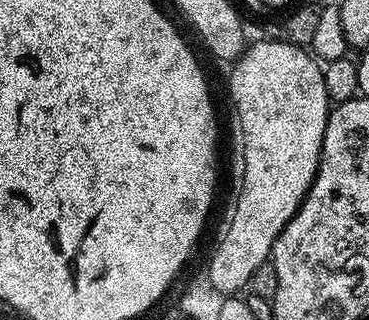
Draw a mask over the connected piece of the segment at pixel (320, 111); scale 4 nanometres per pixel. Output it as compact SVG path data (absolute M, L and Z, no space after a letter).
M264 38L265 40L257 40L248 45L245 51L237 57L232 65L233 73L229 76L229 96L233 99L233 108L237 111L237 124L241 127L241 160L245 163L245 169L241 172L241 189L237 192L237 205L233 208L233 217L229 220L229 229L225 232L225 237L217 244L217 249L213 252L213 257L209 260L207 273L216 290L224 294L237 294L240 288L244 289L249 283L251 274L255 274L255 270L259 270L259 266L263 266L272 257L273 247L279 238L279 234L283 230L283 226L287 226L287 222L291 222L291 218L299 210L299 206L305 200L305 195L309 193L309 188L313 184L313 179L317 173L319 166L319 158L323 150L323 134L327 130L327 122L331 111L331 101L327 94L327 86L325 85L325 73L322 65L316 64L311 57L308 56L306 49L300 44L288 44L287 42L279 42L272 38Z

